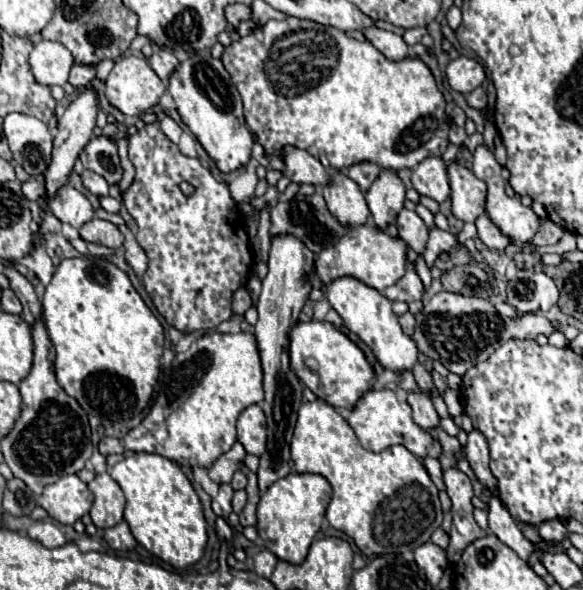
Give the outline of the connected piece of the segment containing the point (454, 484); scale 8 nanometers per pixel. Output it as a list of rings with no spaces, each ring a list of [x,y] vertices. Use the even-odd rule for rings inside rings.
[[[449,468],[443,472],[443,480],[447,486],[447,494],[451,498],[451,514],[453,514],[453,528],[449,532],[451,542],[447,548],[447,558],[451,562],[457,562],[463,548],[471,544],[471,540],[483,538],[485,530],[477,526],[473,520],[473,488],[471,480],[457,468]]]

